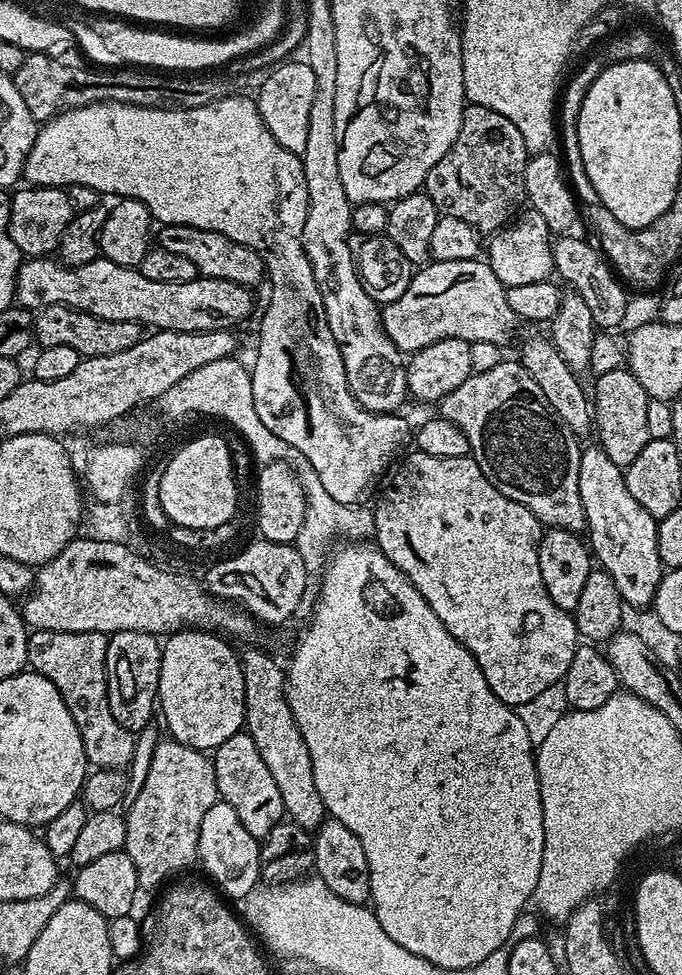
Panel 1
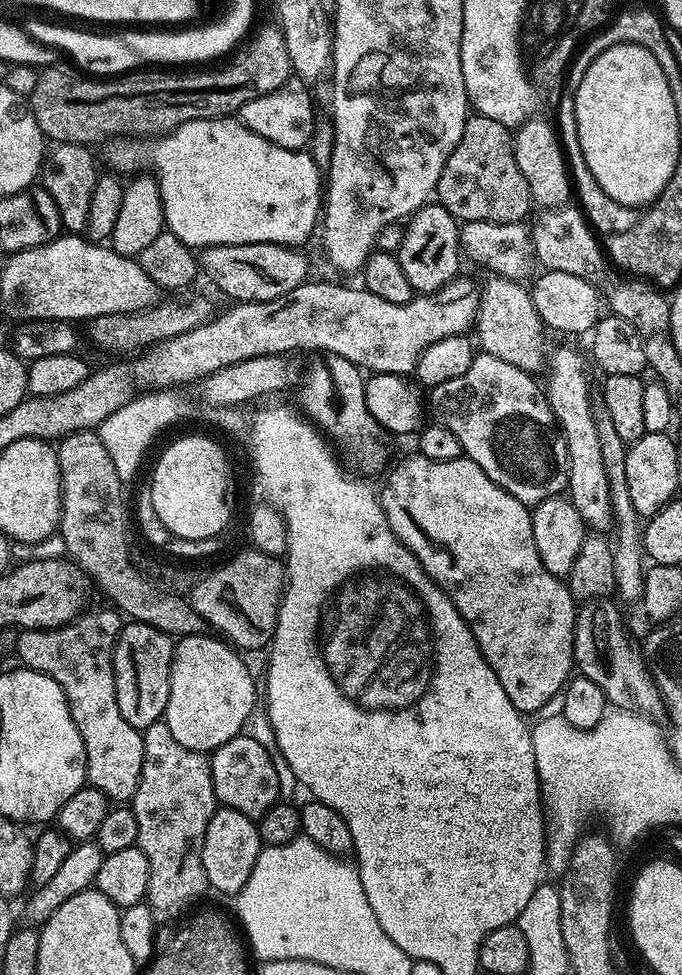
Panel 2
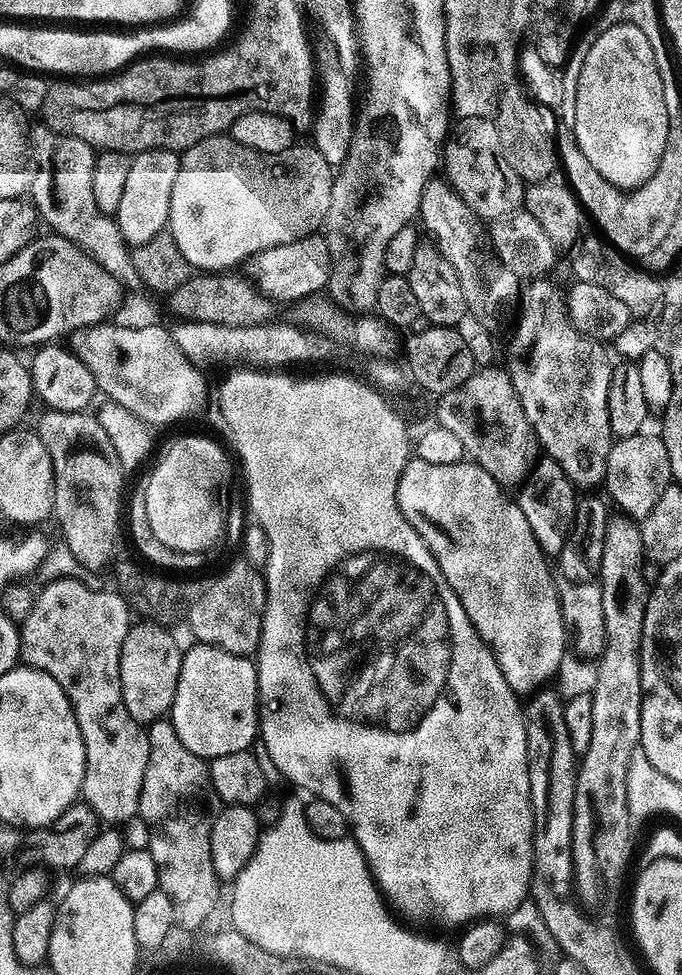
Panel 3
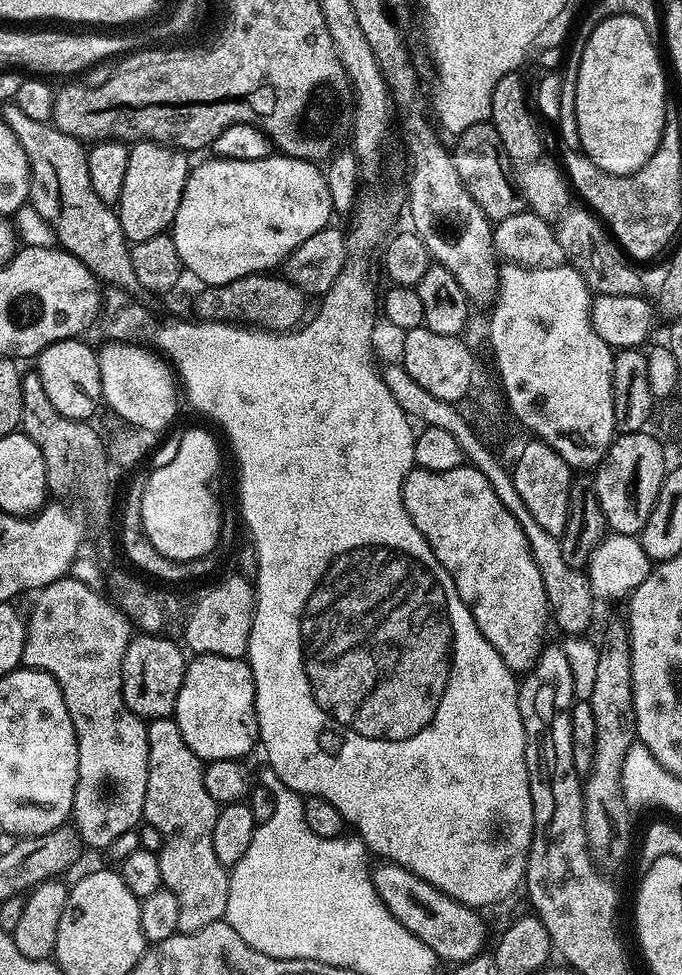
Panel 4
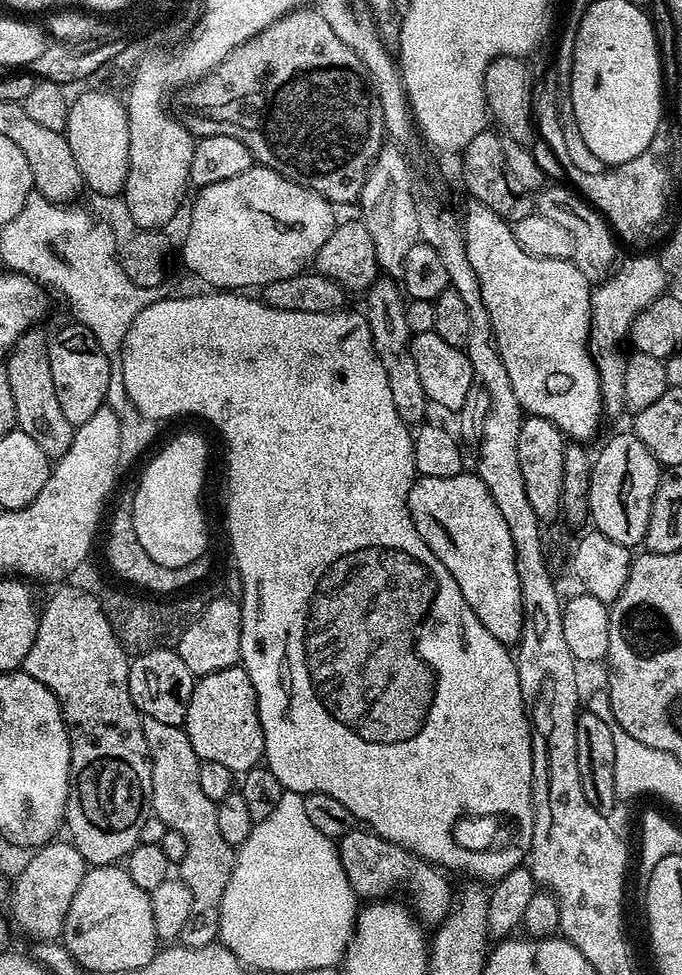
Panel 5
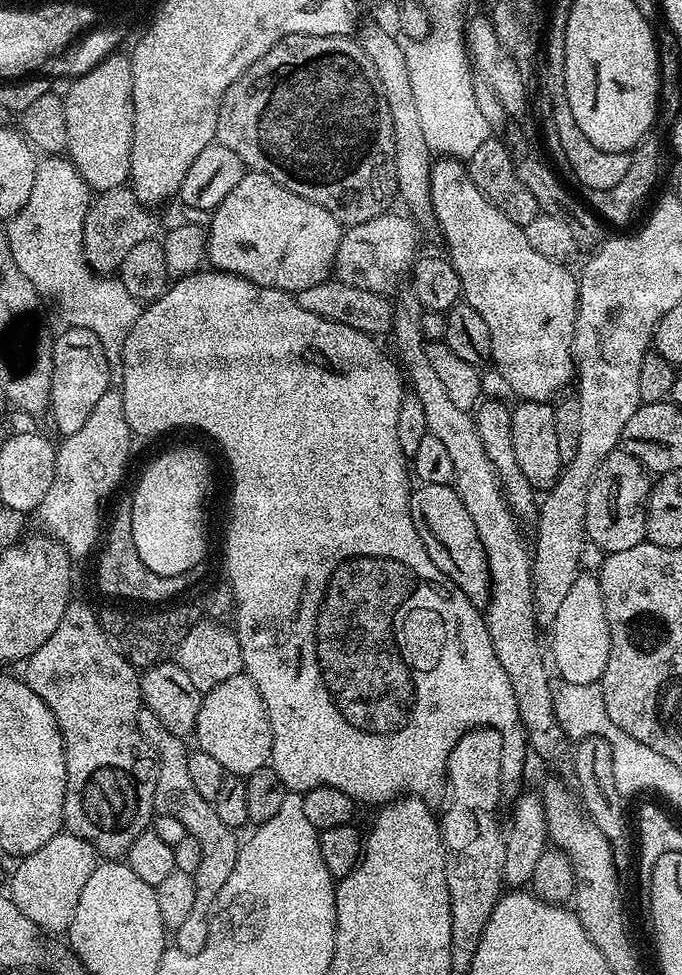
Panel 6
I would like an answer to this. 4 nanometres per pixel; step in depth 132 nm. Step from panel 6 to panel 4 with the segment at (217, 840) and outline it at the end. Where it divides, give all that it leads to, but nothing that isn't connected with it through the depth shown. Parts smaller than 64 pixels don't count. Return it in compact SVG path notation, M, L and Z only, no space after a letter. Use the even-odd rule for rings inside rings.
M175 719L149 720L148 726L148 758L146 767L146 802L143 819L158 834L162 834L162 850L159 852L162 866L162 885L178 898L178 926L180 932L197 932L210 922L225 919L228 911L229 869L218 862L218 854L214 854L214 822L218 818L220 808L216 800L210 798L204 781L205 761L186 746L186 738L182 738L182 730L178 730Z

